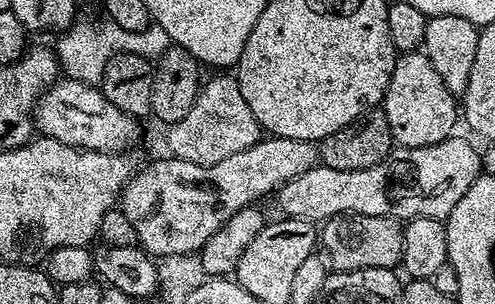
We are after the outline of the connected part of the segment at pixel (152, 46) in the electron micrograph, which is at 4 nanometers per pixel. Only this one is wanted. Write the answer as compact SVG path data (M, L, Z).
M103 18L100 20L76 19L71 27L58 37L58 40L59 45L54 45L53 51L59 58L62 75L66 79L92 86L102 85L105 66L109 58L117 52L132 52L154 62L161 54L165 54L167 48L172 47L169 34L165 34L165 30L161 30L159 24L152 23L145 30L130 32L121 30L121 26Z

